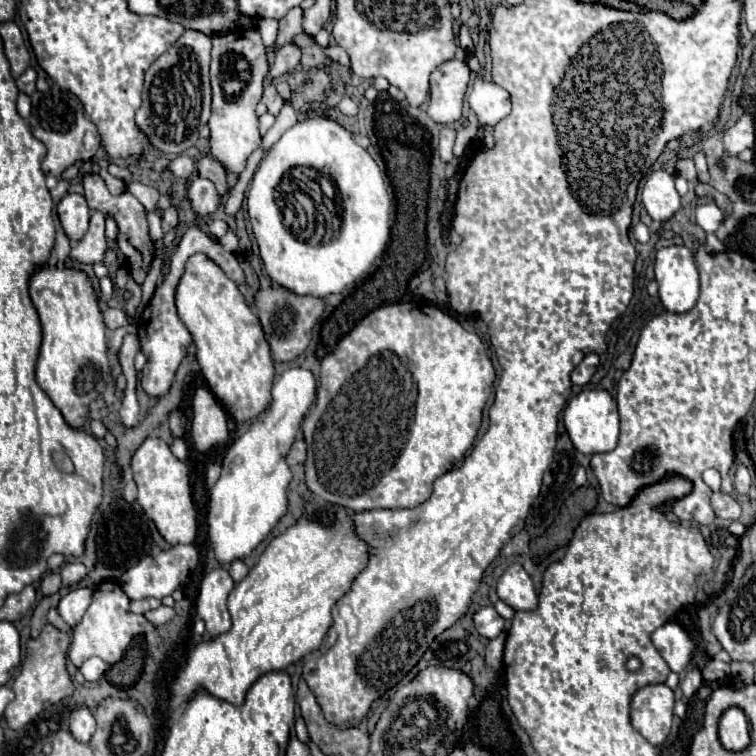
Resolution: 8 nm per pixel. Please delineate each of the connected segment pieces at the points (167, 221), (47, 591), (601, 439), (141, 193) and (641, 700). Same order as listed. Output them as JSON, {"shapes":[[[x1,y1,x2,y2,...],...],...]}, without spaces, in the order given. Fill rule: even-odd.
{"shapes":[[[171,206,171,208,168,208,168,210,164,212,164,216,162,216,162,230,164,230,164,232,170,232,170,230,178,224,178,211,176,210,180,209,181,207]],[[46,572,46,576,42,578,42,594,50,596,50,594,58,592,60,584,62,584,62,578,58,572]],[[604,388,578,392,570,400,564,412,564,426,568,430,572,444,584,454,598,454,598,452,614,450,618,444,618,434,620,434,620,416,618,416,616,398]],[[128,182,128,184,126,184,126,190,128,190,130,194,134,194,134,196,144,204,146,210,156,212,156,200,158,200,158,196,160,196,156,188,150,188,150,186,142,184,142,182]],[[666,684,640,688,632,696,630,720,634,728,654,746,660,746,670,734,674,718,674,692]]]}

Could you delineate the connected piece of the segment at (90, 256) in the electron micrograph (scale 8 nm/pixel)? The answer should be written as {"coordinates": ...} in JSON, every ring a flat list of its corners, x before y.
{"coordinates":[[92,210,90,214,90,228,86,232,86,236,72,248,70,256,78,262,86,262,86,264,94,264,94,262,102,262,102,256,106,252,106,236,104,236,104,222,106,222,106,214]]}

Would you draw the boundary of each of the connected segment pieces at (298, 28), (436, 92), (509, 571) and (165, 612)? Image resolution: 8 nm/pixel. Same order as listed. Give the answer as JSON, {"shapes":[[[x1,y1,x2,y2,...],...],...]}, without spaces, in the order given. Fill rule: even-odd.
{"shapes":[[[296,6,292,8,282,20,280,20,280,28,278,28,278,38,276,38,276,48,282,46,282,44,290,44,292,42,292,36,296,34,304,34,304,28,302,28,302,8]],[[448,60,430,76,428,116,438,124,454,124,462,116,462,102,470,82,470,68,464,60]],[[512,564,506,568,496,586,498,598,506,602,514,610,532,612,538,608,538,596,532,584,532,578,520,564]],[[160,606,160,608,156,608,156,610,150,610,150,612,146,612,144,614,152,624,156,624,156,626,160,626,160,624,166,624,168,620,172,620,172,616,174,616,174,608,168,608,168,606]]]}

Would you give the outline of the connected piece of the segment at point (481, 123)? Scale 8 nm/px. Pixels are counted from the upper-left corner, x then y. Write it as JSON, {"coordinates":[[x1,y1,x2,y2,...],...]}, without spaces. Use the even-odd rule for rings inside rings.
{"coordinates":[[478,78,468,96,468,104,476,114,478,128,496,126,510,114,510,94,494,82,486,82]]}

